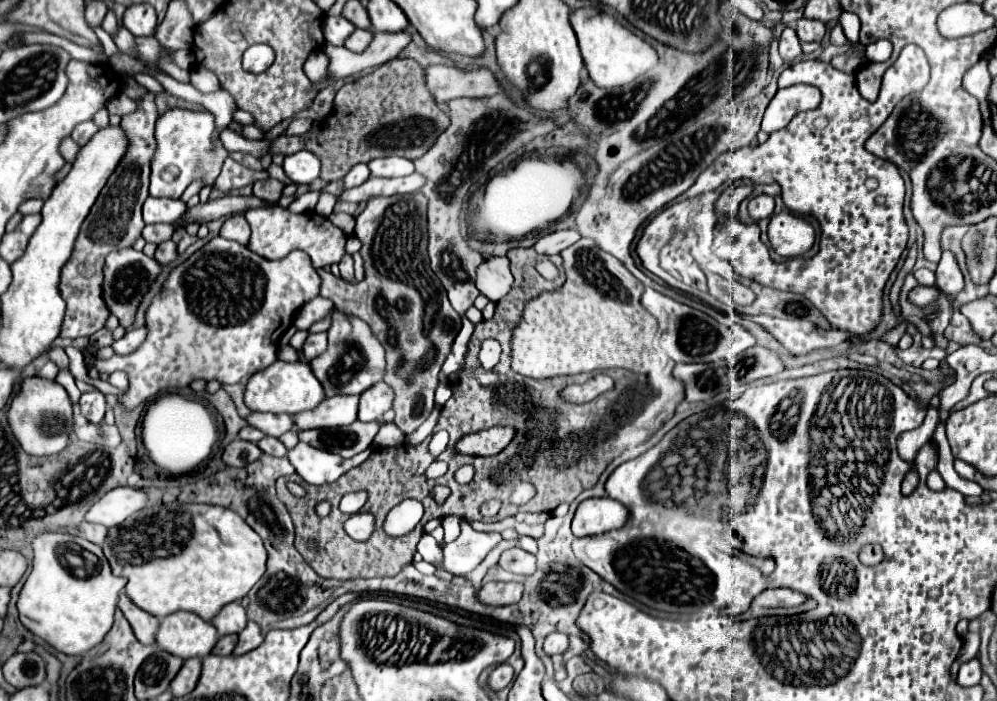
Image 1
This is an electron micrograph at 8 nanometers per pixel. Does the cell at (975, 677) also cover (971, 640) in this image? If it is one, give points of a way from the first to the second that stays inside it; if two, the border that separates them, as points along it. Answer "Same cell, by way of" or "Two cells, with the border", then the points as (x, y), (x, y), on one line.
Two cells, with the border (956, 680), (956, 674), (958, 673), (960, 666), (965, 661), (971, 660), (972, 658), (978, 656)

